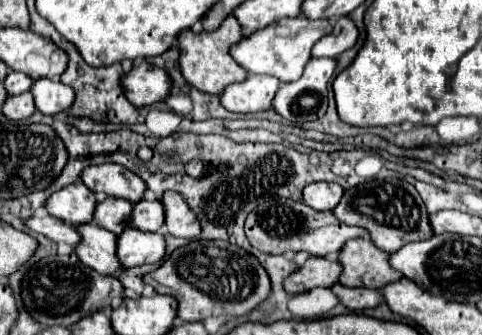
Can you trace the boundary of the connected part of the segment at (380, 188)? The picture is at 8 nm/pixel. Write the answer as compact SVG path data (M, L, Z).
M373 178L361 184L361 192L359 186L347 188L333 214L343 224L363 226L365 230L369 230L371 242L375 242L379 250L385 250L389 254L399 250L407 242L427 240L433 236L425 204L415 186L409 184L405 178Z

